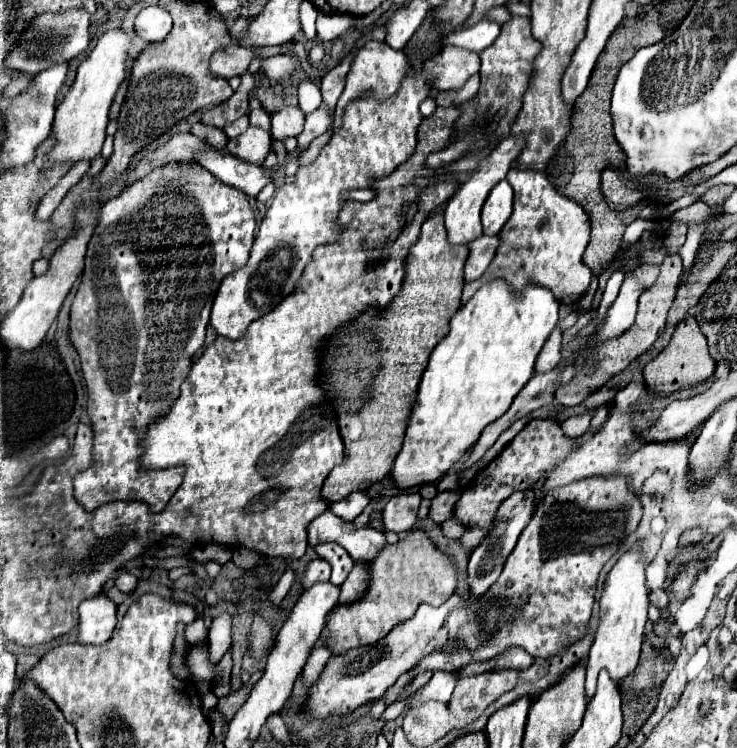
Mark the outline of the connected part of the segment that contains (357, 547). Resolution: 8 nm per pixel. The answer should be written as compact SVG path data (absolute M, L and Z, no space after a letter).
M326 510L310 522L308 542L310 546L322 544L322 542L336 542L350 554L354 562L358 560L370 562L386 546L386 536L384 532L374 528L354 530L352 522L340 520L330 510Z

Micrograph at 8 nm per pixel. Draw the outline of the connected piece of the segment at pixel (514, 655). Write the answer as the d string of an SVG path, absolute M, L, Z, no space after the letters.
M508 648L504 654L500 654L496 658L496 668L494 670L502 670L502 668L526 670L532 662L534 662L534 658L524 648Z

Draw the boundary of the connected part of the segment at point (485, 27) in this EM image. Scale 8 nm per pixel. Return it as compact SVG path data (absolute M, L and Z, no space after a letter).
M482 18L476 26L460 28L458 32L448 32L440 40L440 46L458 46L472 52L482 52L498 38L498 34L500 34L500 24L496 24L494 20Z

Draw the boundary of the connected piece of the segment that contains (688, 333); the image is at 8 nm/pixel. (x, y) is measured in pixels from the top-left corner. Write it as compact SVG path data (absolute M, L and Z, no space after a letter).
M688 316L684 322L680 322L676 326L676 332L674 332L670 344L650 364L646 364L644 380L652 392L670 394L670 392L690 388L690 386L696 386L696 384L710 380L714 370L716 370L716 362L708 354L706 336L702 336L698 322L692 316Z

